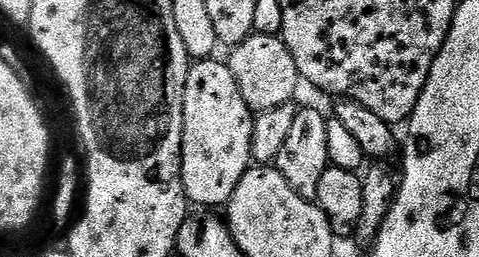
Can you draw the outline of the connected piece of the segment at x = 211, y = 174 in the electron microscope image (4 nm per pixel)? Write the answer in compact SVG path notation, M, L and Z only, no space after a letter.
M202 58L190 68L182 84L182 140L180 136L180 188L194 204L225 205L235 180L246 171L248 109L229 67L215 58Z

